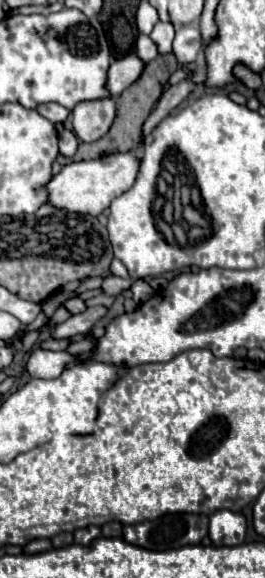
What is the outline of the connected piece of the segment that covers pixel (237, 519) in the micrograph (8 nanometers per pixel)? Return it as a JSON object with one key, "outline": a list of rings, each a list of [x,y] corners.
{"outline":[[[217,510],[209,516],[209,538],[215,546],[237,546],[243,544],[247,520],[239,512]]]}

